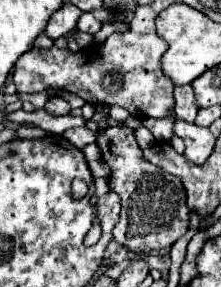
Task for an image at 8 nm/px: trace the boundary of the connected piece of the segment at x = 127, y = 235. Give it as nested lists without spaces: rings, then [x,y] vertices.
[[[107,127],[97,133],[95,141],[103,153],[103,161],[109,163],[109,187],[121,197],[121,219],[113,229],[115,241],[131,251],[159,251],[171,247],[177,239],[181,239],[189,227],[187,221],[187,201],[183,183],[161,171],[159,167],[147,159],[143,159],[143,151],[137,145],[135,129],[131,127]]]

